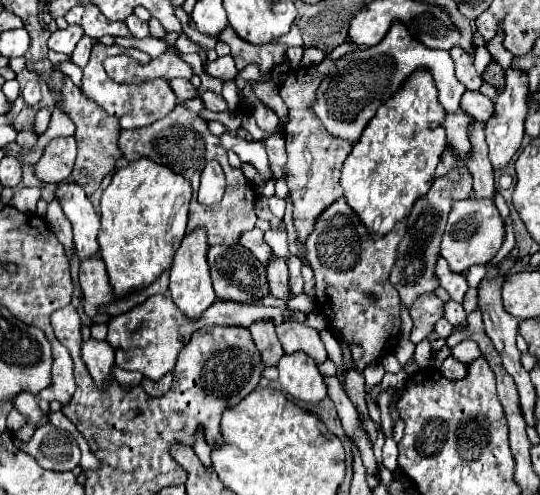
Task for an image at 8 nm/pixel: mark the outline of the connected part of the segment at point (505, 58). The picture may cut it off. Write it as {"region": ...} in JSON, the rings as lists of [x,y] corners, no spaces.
{"region":[[[501,30],[489,42],[487,42],[487,49],[490,52],[492,59],[497,61],[504,70],[507,70],[513,61],[514,56],[503,46],[504,34]]]}

